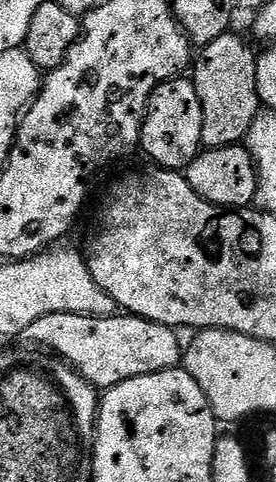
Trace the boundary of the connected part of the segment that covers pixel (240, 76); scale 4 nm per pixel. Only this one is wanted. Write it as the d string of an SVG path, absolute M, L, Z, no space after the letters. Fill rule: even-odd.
M227 32L212 40L212 44L201 47L192 66L192 81L202 109L202 146L211 150L239 145L260 113L256 92L256 50L234 33Z

